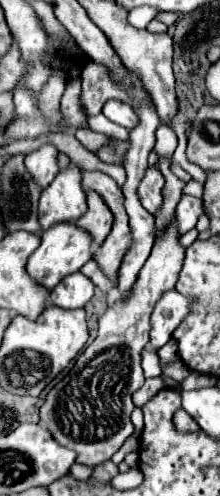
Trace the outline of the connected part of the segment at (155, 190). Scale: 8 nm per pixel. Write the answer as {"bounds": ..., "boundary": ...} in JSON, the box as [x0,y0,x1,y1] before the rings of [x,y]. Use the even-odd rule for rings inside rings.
{"bounds":[138,166,164,214],"boundary":[[[156,166],[148,168],[146,176],[140,182],[138,196],[140,196],[142,206],[150,214],[154,214],[162,206],[162,188],[164,188],[164,176],[162,176],[162,172]]]}

